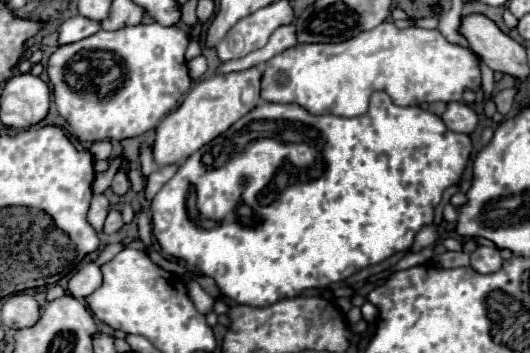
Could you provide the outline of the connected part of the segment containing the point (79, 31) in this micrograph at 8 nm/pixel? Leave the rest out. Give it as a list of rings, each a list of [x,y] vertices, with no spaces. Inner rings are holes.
[[[73,16],[65,20],[59,28],[59,44],[69,44],[83,40],[87,36],[93,36],[95,32],[101,30],[101,24],[97,20],[87,20],[83,16]]]

